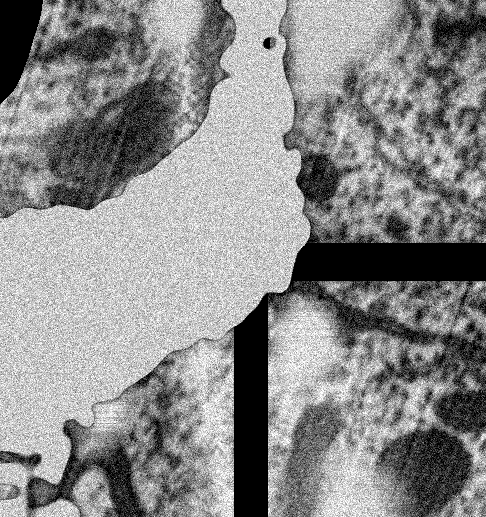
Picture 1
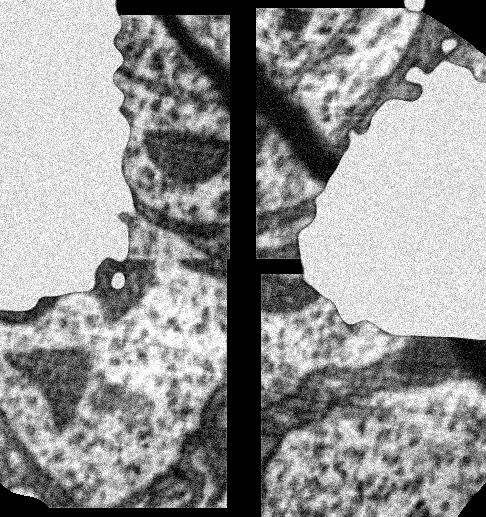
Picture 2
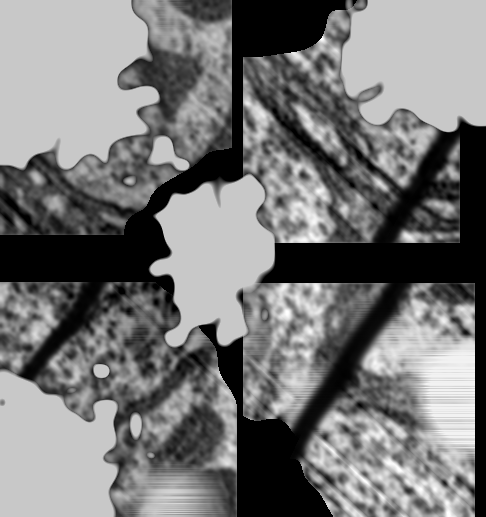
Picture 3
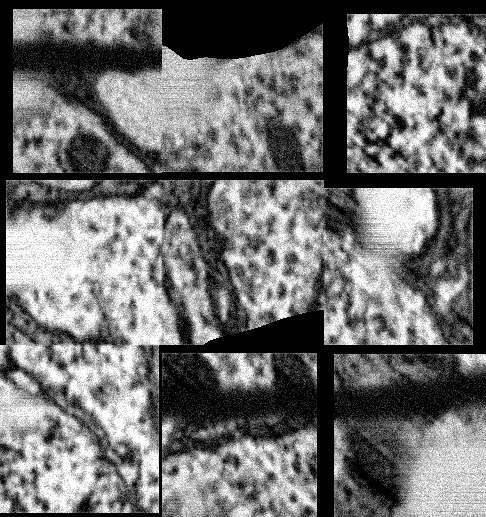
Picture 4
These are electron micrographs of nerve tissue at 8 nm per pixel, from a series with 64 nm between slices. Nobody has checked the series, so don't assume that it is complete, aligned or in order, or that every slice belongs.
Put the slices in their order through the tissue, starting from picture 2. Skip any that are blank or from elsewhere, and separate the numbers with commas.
2, 3, 1, 4

